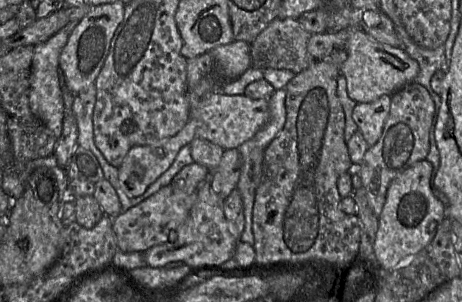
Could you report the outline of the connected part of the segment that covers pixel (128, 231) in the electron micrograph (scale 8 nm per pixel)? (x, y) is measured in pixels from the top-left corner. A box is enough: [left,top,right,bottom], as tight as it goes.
[112,184,195,253]

